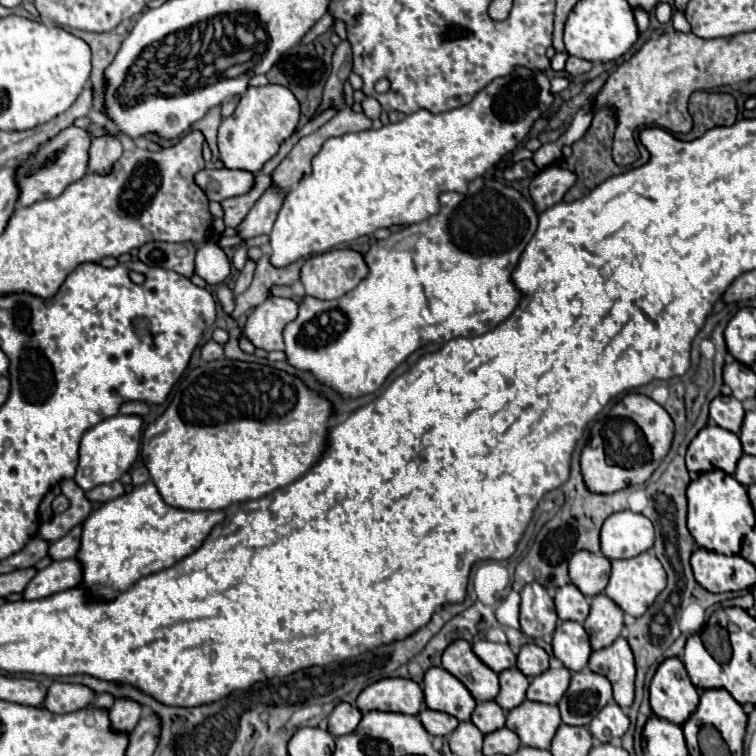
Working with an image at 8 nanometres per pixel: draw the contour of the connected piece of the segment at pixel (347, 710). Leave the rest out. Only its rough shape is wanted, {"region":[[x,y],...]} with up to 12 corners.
{"region":[[340,703],[328,717],[334,737],[352,733],[362,713]]}

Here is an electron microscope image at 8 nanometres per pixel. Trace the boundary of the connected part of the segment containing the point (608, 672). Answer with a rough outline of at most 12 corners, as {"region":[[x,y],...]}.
{"region":[[624,637],[594,651],[588,667],[612,683],[620,707],[634,701],[634,657]]}

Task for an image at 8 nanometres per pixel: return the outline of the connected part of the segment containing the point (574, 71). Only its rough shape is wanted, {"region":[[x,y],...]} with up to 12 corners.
{"region":[[568,57],[564,73],[576,75],[592,69],[590,61]]}

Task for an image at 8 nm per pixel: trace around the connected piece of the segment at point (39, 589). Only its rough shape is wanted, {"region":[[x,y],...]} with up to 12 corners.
{"region":[[76,559],[52,561],[28,583],[26,601],[76,587],[82,565]]}

